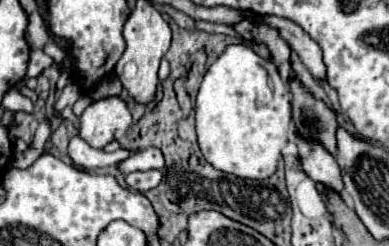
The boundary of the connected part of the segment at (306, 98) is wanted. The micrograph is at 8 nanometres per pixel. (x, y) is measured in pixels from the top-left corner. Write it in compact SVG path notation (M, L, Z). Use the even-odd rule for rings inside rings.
M298 77L290 79L290 91L292 119L298 135L302 139L320 143L332 157L336 157L336 127L340 127L338 115L306 85L302 85Z

